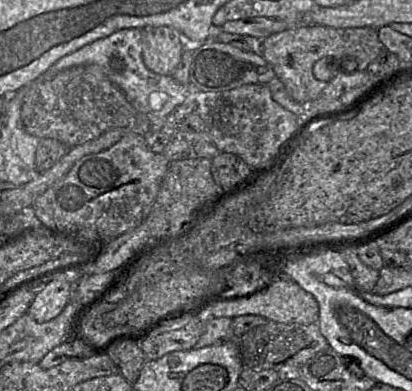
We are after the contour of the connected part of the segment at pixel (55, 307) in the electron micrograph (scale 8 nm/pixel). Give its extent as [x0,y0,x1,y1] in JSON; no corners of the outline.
[26,273,72,323]

